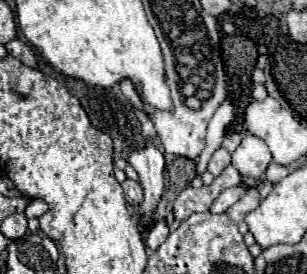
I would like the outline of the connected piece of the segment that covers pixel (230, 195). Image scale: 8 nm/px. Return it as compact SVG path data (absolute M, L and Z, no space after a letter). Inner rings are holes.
M236 186L236 188L224 190L224 192L218 194L216 200L212 202L210 212L212 212L212 214L222 214L222 212L226 212L226 210L244 194L244 190L246 190L246 186Z

